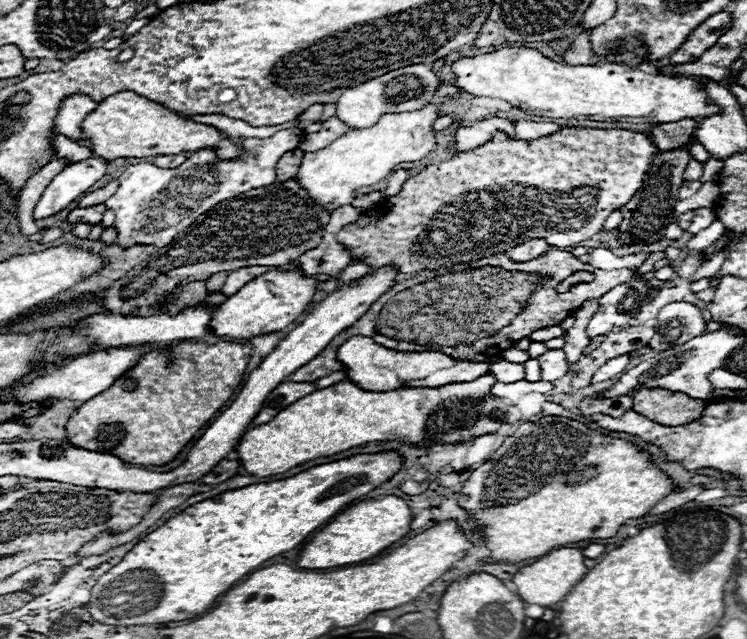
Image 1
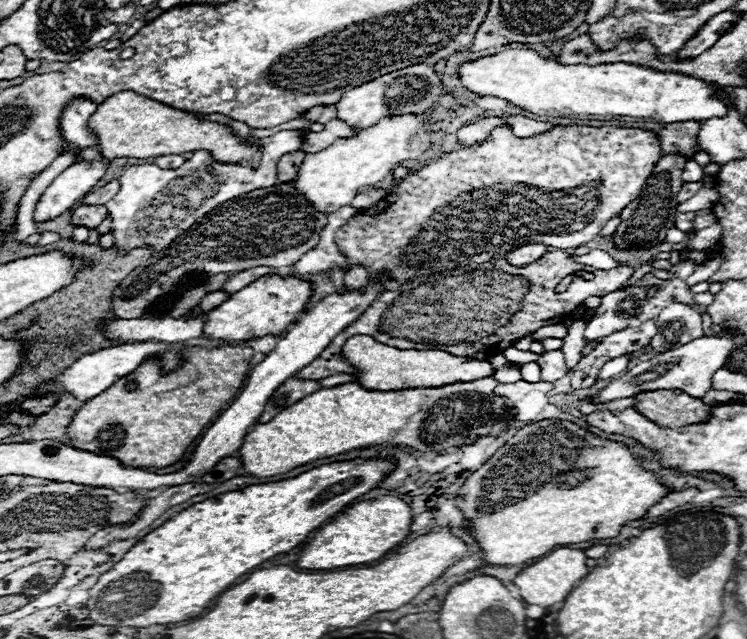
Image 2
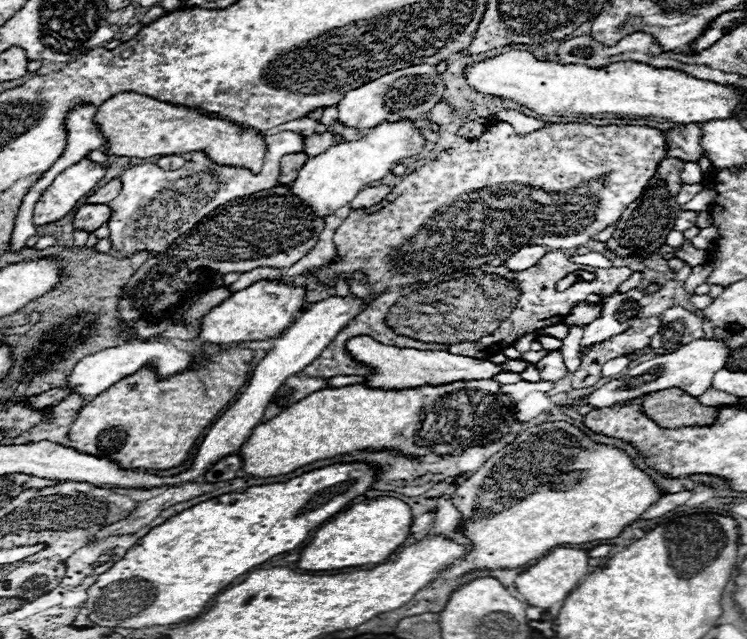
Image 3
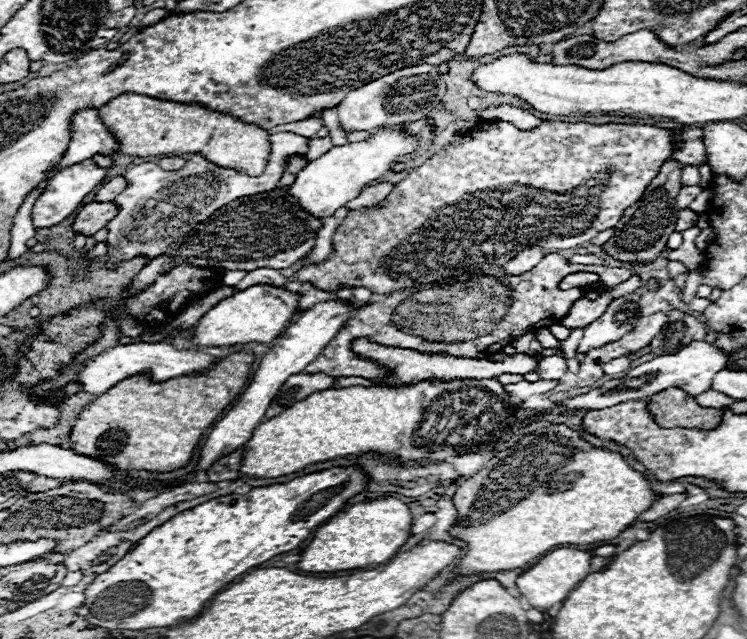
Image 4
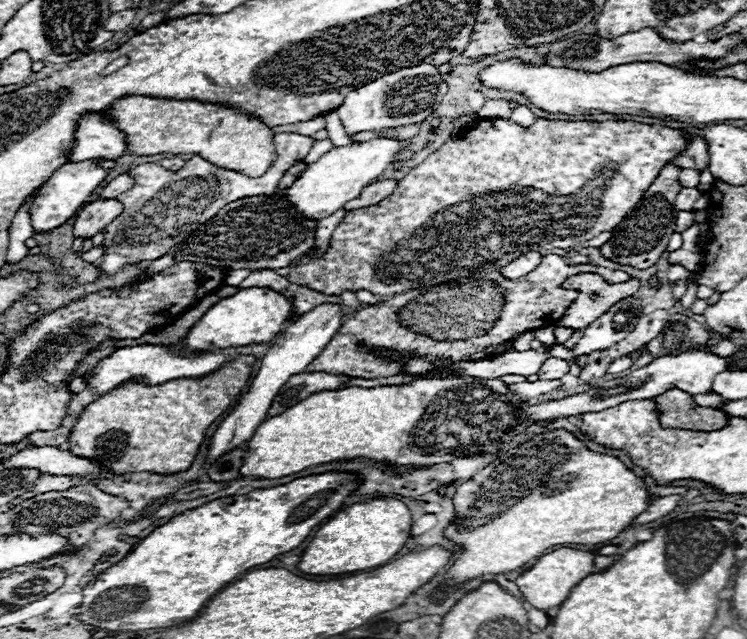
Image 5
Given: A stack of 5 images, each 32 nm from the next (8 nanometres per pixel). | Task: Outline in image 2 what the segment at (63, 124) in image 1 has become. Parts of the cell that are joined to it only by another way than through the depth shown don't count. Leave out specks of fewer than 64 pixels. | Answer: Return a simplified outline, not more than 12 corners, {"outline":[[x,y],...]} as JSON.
{"outline":[[88,98],[70,100],[60,132],[78,148],[92,146],[86,120],[96,112]]}

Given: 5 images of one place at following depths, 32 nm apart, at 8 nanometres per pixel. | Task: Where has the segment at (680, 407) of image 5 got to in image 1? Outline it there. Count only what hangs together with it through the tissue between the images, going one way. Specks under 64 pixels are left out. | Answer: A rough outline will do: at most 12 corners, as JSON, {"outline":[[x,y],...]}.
{"outline":[[636,388],[634,410],[666,426],[698,418],[702,400]]}

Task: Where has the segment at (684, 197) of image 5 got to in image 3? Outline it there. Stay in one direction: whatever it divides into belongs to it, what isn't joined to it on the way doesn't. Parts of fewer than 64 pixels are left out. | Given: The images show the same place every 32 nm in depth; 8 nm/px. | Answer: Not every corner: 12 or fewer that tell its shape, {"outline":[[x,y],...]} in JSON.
{"outline":[[684,184],[676,196],[678,204],[686,204],[700,190],[702,184]]}

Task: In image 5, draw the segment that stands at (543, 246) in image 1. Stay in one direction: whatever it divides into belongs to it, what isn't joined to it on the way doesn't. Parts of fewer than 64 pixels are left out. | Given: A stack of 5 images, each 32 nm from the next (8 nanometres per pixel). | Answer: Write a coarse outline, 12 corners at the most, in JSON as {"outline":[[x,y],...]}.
{"outline":[[536,250],[522,254],[504,266],[506,278],[520,278],[540,264]]}

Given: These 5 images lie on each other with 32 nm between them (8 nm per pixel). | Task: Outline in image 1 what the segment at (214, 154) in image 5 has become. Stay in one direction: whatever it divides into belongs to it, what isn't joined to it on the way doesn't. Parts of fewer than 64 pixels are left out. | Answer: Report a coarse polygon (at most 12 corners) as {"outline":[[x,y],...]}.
{"outline":[[134,92],[84,122],[96,156],[146,158],[238,146]]}

